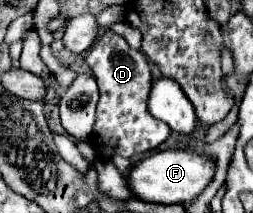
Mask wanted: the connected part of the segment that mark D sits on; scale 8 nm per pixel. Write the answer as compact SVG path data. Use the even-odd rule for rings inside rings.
M107 29L103 31L103 35L97 37L97 43L93 43L93 47L85 53L83 59L95 73L101 93L101 99L97 103L97 119L91 133L91 137L97 137L95 141L101 153L105 147L109 147L113 149L111 155L133 157L135 153L151 151L159 147L163 141L167 141L171 133L169 125L155 119L147 109L153 77L151 77L149 61L141 51L131 49L121 35L109 33Z

